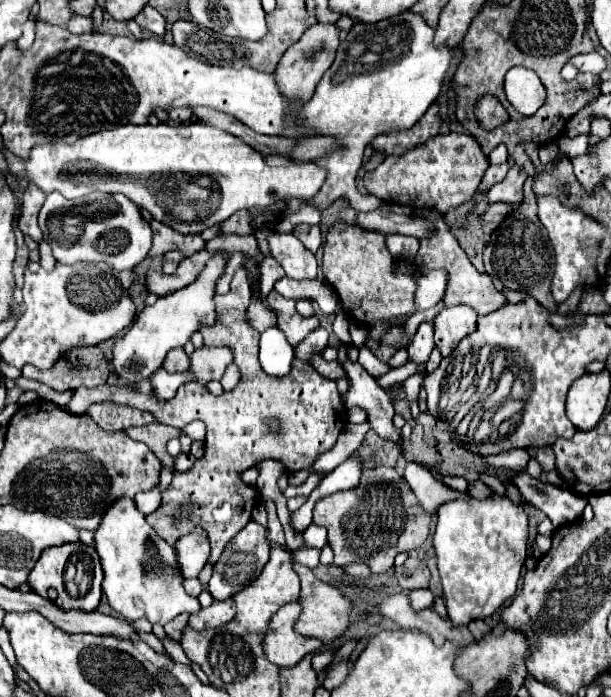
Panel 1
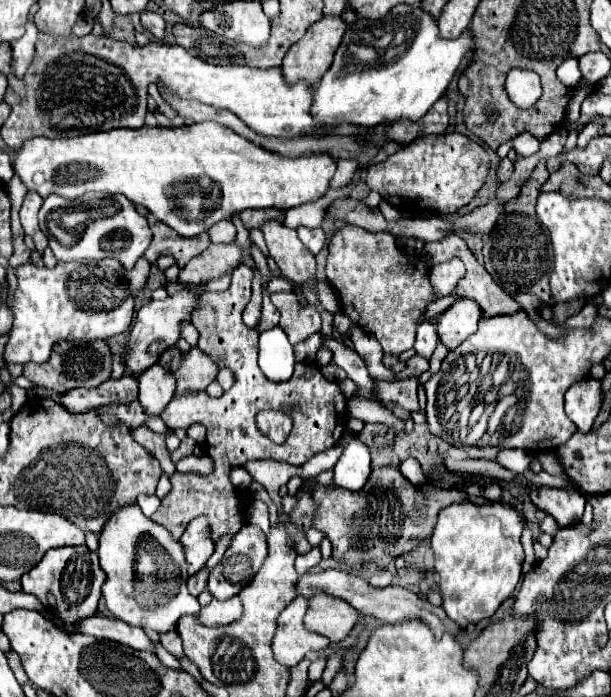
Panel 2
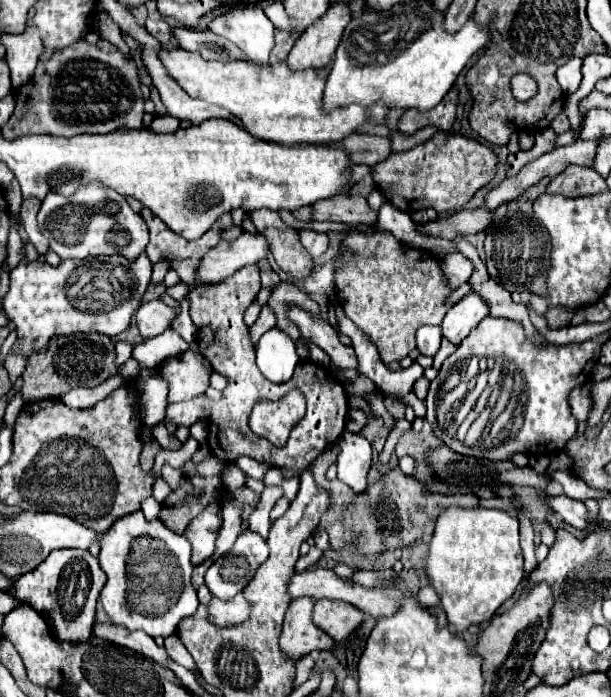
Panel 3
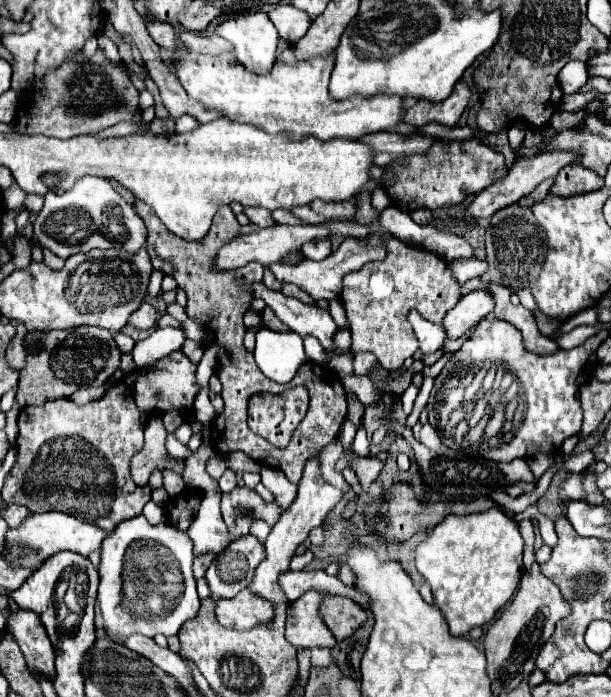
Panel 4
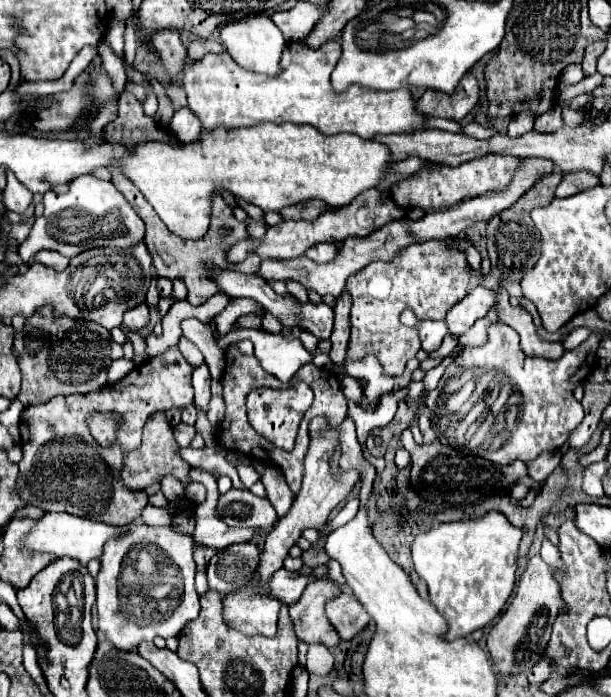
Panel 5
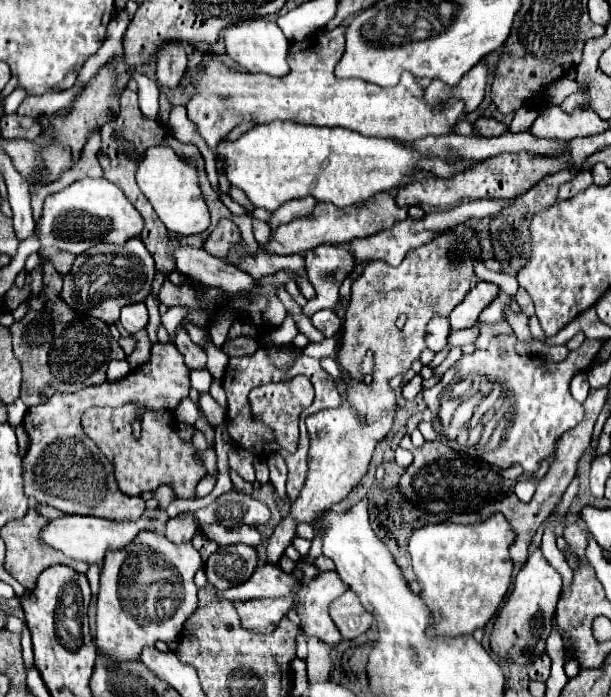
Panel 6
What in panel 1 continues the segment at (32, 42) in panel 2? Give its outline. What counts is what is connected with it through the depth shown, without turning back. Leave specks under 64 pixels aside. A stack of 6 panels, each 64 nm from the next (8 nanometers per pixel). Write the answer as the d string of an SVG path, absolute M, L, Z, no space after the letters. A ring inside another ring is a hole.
M30 18L30 20L24 24L24 34L16 40L16 44L18 44L18 48L20 48L22 52L26 52L26 48L32 46L32 42L34 42L34 28L36 28L36 20Z

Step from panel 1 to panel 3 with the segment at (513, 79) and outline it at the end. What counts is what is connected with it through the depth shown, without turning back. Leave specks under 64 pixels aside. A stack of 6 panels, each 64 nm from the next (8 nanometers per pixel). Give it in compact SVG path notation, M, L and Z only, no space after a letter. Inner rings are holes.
M518 73L512 77L510 88L513 96L521 102L531 99L538 90L534 78L524 73Z

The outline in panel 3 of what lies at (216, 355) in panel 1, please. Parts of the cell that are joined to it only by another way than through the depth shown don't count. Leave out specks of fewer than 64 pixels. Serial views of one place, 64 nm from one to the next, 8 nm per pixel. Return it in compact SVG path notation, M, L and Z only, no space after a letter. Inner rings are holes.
M190 350L166 358L156 366L156 372L168 384L168 404L192 400L202 396L208 388L210 374L202 366L202 356Z

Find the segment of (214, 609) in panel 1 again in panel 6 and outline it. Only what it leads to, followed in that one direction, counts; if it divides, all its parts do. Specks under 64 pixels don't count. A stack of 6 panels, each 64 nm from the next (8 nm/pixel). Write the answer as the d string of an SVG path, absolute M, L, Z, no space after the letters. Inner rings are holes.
M284 596L284 598L258 598L258 600L244 600L234 604L242 626L254 632L266 632L270 634L278 622L288 614L292 608L294 598Z

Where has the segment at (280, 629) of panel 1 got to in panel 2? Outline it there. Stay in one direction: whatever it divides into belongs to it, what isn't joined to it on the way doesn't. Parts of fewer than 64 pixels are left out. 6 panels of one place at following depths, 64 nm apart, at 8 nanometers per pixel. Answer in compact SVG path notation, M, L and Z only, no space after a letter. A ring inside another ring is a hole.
M296 596L292 604L288 604L278 618L278 630L272 640L272 650L280 664L296 666L306 654L330 646L330 640L326 636L308 632L308 628L304 628L306 610L308 610L308 600Z

